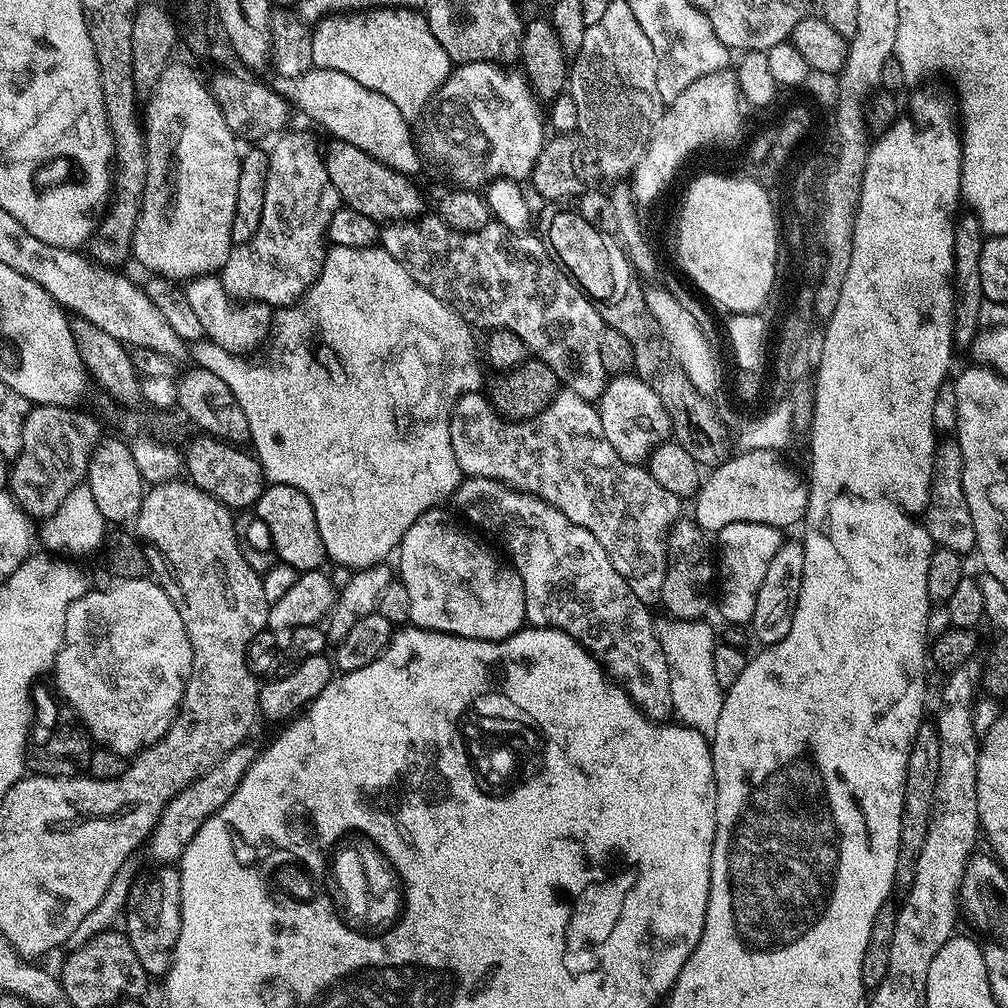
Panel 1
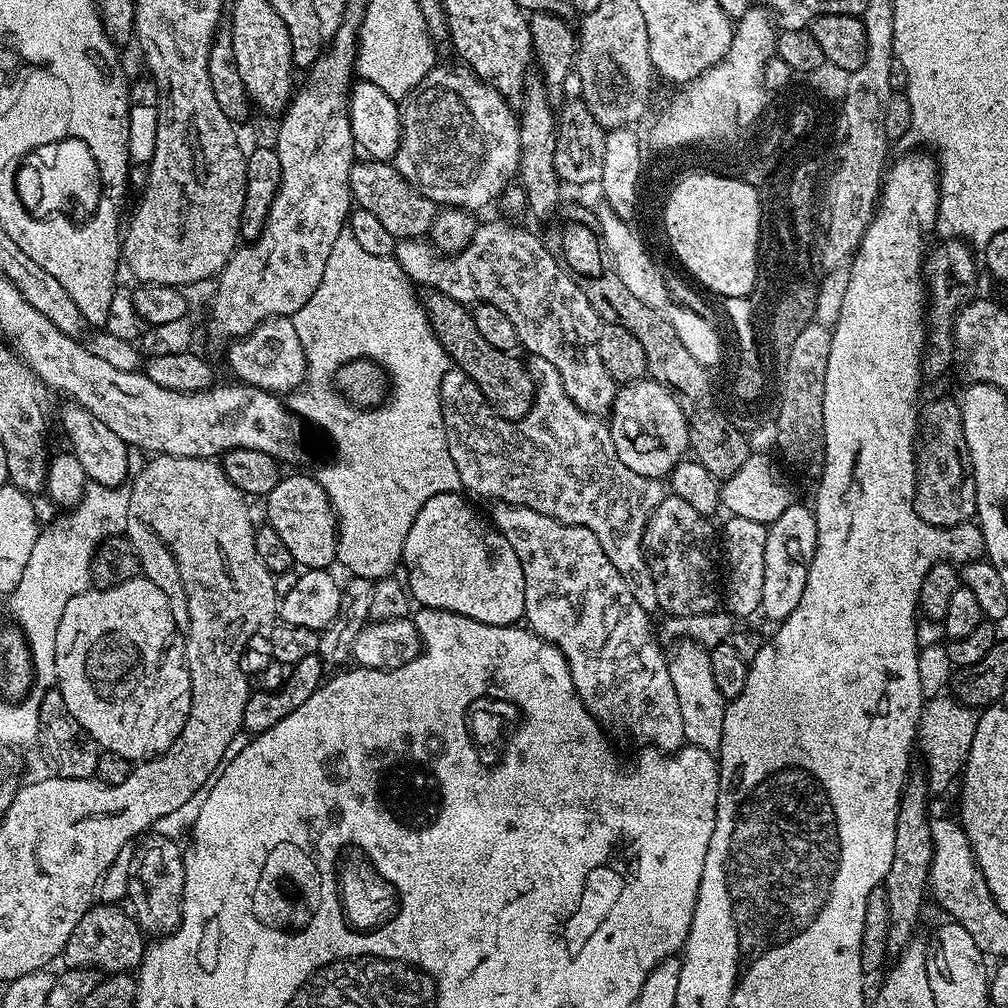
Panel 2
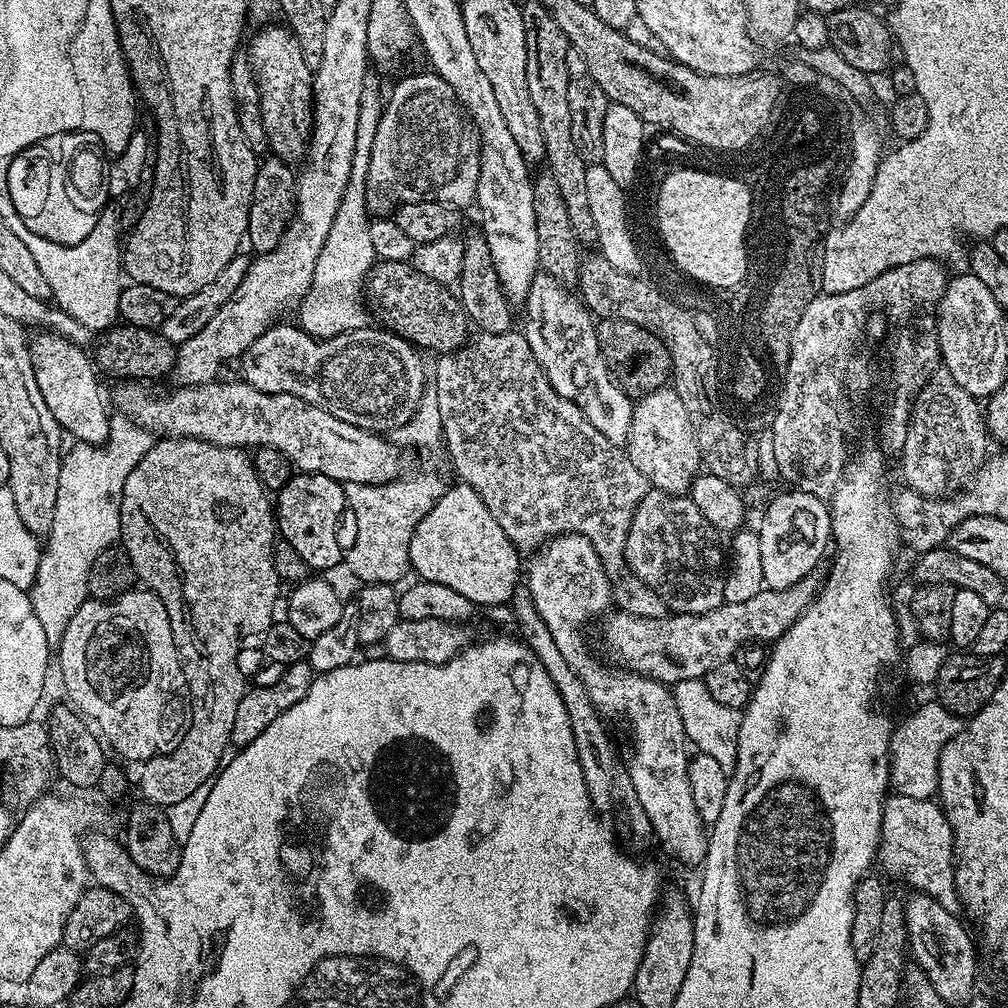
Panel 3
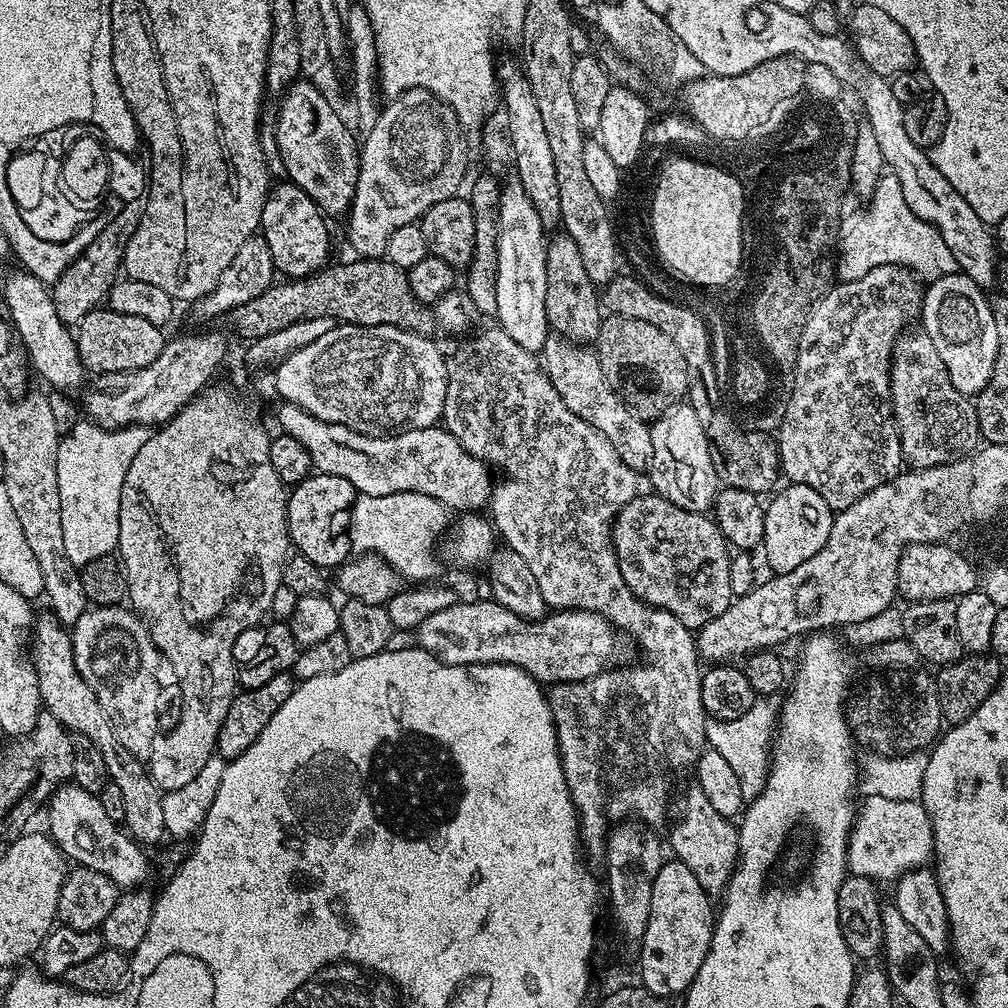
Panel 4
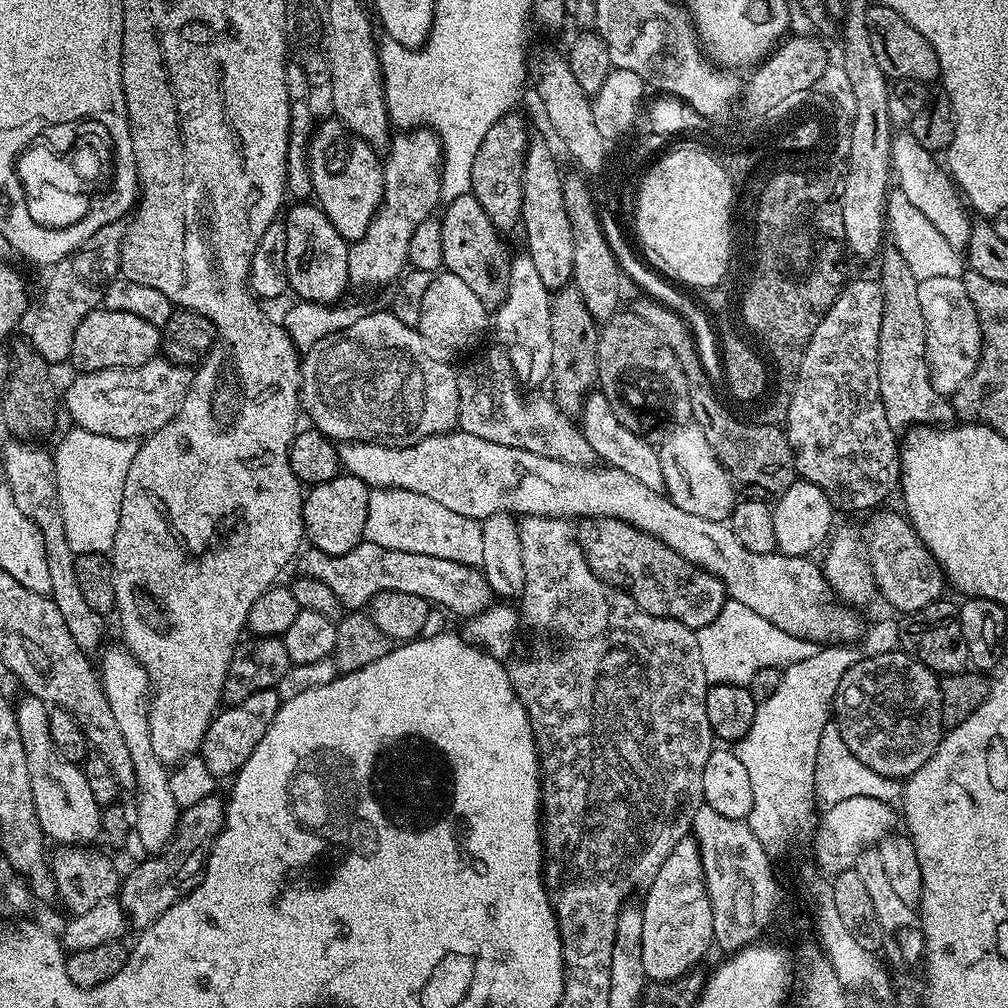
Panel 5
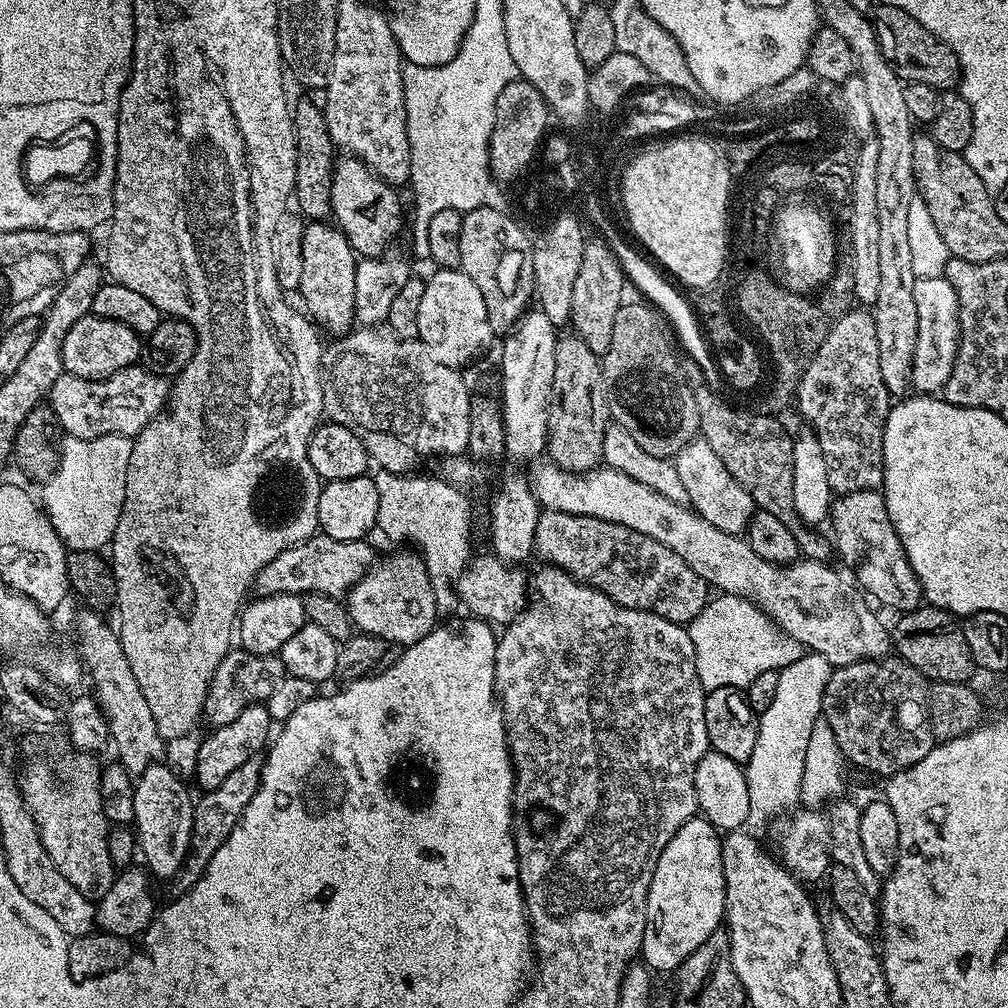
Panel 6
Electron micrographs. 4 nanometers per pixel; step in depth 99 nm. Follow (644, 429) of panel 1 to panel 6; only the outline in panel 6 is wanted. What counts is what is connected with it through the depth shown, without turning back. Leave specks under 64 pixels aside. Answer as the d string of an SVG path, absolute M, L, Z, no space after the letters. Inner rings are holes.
M704 439L691 440L684 449L674 458L678 478L682 478L682 486L688 495L687 503L692 511L696 512L710 526L718 526L718 530L726 530L726 534L739 536L747 533L748 523L752 520L754 505L750 494L738 481L732 477L730 470L710 450L710 446Z

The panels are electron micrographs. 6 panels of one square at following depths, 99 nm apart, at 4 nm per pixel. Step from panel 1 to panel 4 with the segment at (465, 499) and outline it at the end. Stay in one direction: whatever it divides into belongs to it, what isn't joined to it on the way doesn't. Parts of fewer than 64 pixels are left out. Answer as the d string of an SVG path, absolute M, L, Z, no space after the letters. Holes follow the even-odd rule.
M692 782L684 796L684 809L672 828L672 848L676 851L673 852L675 859L690 866L694 878L698 878L698 886L702 886L709 898L723 897L740 854L740 833L729 817L718 814L718 810L710 806L710 798L702 791L699 783Z

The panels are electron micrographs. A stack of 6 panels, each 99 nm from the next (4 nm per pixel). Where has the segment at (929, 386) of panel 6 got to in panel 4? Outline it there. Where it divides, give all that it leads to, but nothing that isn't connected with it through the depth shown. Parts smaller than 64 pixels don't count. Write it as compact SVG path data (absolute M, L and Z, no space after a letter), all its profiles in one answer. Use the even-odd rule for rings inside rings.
M959 270L949 276L933 279L923 289L918 316L919 319L924 319L922 331L930 334L938 355L942 362L946 362L946 374L950 374L954 390L958 390L963 396L975 398L990 380L990 374L994 370L994 358L998 354L998 326L994 326L994 314L985 289L978 287L970 277Z

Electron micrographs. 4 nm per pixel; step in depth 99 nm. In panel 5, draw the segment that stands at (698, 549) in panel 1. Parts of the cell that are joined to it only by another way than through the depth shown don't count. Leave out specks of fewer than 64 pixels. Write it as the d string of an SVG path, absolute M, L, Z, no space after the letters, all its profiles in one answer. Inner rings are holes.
M593 516L576 528L576 541L592 573L621 588L642 610L682 622L697 630L718 618L726 599L723 582L714 574L686 562L658 538L618 518Z

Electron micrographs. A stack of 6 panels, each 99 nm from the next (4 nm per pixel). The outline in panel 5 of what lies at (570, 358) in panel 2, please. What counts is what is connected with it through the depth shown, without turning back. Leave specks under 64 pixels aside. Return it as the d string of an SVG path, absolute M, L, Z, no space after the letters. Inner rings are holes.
M593 391L584 399L578 413L578 427L584 433L586 442L590 442L597 461L603 462L610 468L626 470L626 474L638 478L638 482L642 482L642 486L650 486L650 490L659 492L663 489L664 479L660 469L659 451L655 447L651 448L644 441L647 439L641 433L632 432L626 426L622 426L622 422L618 422L618 414L614 414L614 410L610 406L610 402L606 402L603 392Z

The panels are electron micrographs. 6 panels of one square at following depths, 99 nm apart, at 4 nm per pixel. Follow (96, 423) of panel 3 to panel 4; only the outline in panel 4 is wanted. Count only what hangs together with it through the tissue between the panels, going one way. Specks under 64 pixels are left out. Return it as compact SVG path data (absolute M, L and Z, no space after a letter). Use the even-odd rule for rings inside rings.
M18 268L4 286L2 298L7 303L9 321L28 355L31 369L36 371L57 391L73 392L85 383L86 369L77 352L73 331L58 318L49 287L38 277Z

